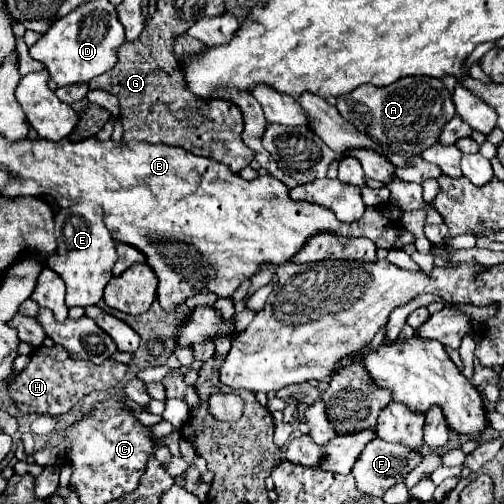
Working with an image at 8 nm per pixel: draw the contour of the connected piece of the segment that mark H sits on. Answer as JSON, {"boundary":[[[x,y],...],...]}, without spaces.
{"boundary":[[[40,346],[30,356],[30,364],[8,382],[8,392],[16,402],[16,408],[22,414],[48,414],[60,416],[66,414],[80,398],[94,390],[110,390],[126,376],[128,366],[116,360],[104,364],[92,364],[84,360],[74,360],[62,346]]]}

